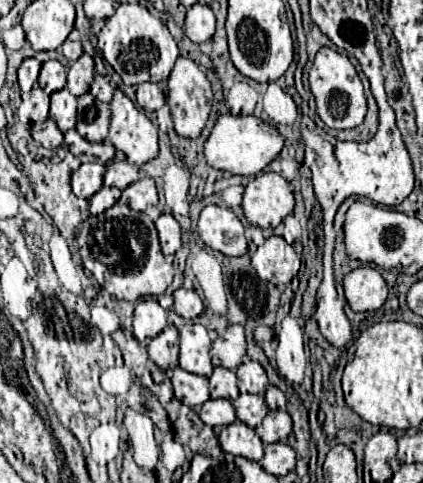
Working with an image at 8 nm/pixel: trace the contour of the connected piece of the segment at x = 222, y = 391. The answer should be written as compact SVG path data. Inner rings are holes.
M214 367L214 373L210 377L210 397L212 399L236 399L238 397L238 385L236 385L236 373L224 367Z

